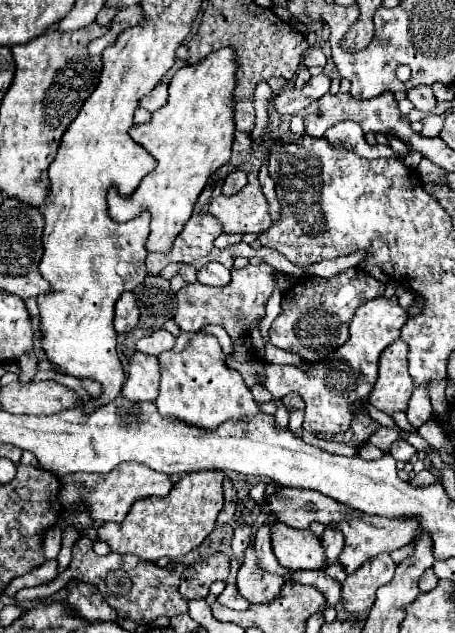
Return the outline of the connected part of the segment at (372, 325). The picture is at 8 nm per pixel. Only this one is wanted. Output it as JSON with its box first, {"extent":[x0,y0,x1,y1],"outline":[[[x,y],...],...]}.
{"extent":[266,297,408,433],"outline":[[[378,297],[360,305],[350,323],[350,339],[336,351],[332,351],[322,363],[298,365],[268,365],[266,367],[266,389],[282,399],[288,393],[298,393],[304,403],[304,431],[310,433],[342,433],[348,431],[352,419],[358,413],[366,413],[368,395],[378,379],[380,353],[400,337],[400,327],[408,321],[408,313],[400,307],[398,299]]]}

